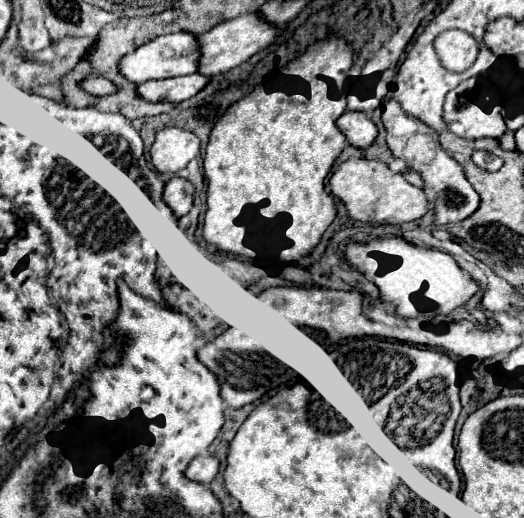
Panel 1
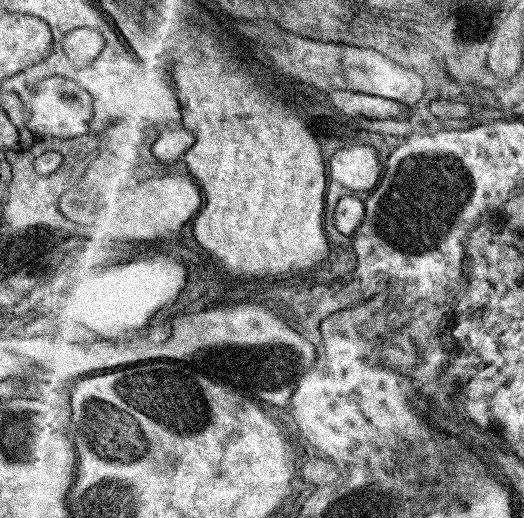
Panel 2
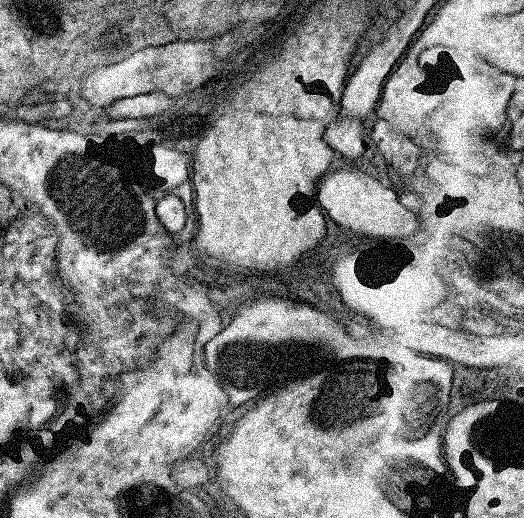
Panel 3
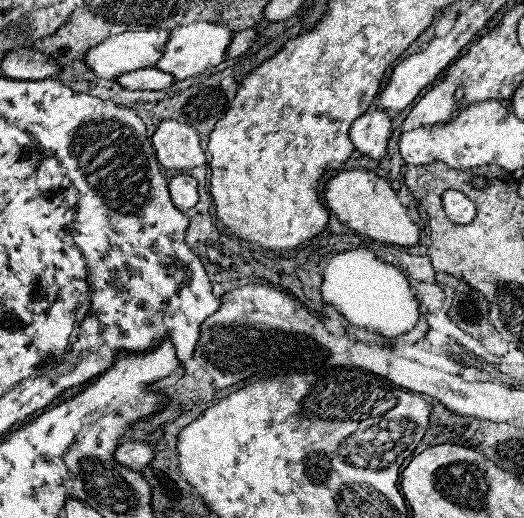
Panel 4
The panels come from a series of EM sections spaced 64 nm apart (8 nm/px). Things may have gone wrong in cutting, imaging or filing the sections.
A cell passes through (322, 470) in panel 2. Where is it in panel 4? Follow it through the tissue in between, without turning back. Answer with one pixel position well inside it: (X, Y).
(135, 456)

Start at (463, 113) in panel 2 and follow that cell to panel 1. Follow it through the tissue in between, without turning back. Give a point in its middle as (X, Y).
(92, 86)

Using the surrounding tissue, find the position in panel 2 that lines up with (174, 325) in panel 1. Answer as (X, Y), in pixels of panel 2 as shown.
(337, 323)

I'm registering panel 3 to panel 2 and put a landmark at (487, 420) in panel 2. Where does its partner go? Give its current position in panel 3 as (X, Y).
(32, 419)

